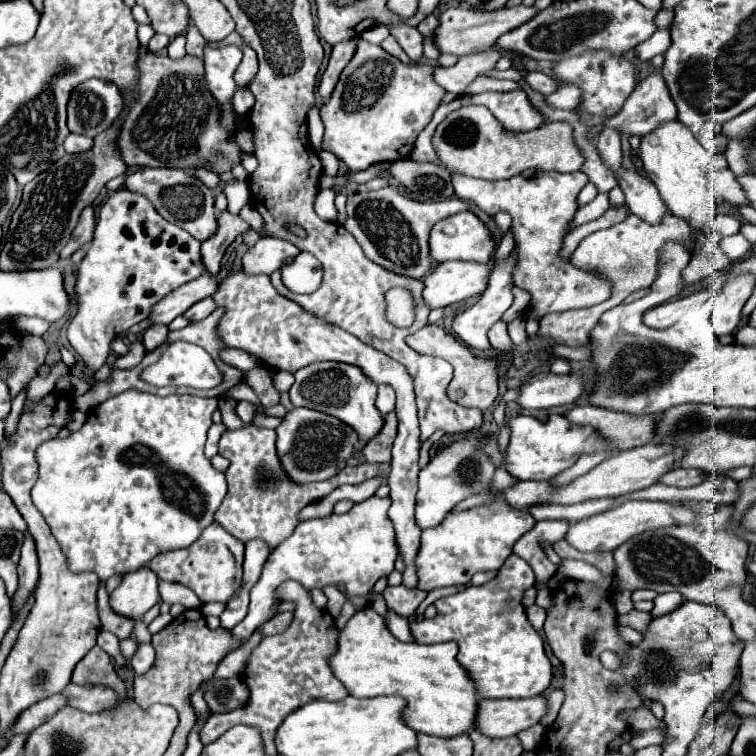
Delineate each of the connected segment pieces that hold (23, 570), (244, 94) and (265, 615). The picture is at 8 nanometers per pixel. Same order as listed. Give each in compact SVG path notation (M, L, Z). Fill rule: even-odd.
M24 535L24 545L22 545L22 557L18 565L18 575L20 575L20 589L16 591L16 601L12 611L16 613L28 599L30 591L34 589L38 581L38 555L36 555L36 543L32 535Z
M247 86L239 88L232 100L233 108L238 115L247 114L253 107L254 103L254 96Z
M368 497L366 501L356 503L344 515L332 513L328 517L298 523L296 531L288 539L284 539L276 549L270 551L262 577L252 587L248 615L236 625L236 629L230 629L230 633L246 641L256 627L270 621L278 613L280 605L276 589L288 579L298 581L306 589L322 589L332 585L344 587L348 597L364 597L380 577L388 577L394 571L394 561L398 557L398 547L394 541L396 533L388 517L390 503L390 497Z

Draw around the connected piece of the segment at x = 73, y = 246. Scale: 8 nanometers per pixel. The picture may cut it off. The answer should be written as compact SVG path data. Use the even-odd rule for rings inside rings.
M86 207L80 215L80 223L76 225L68 245L62 249L62 259L68 259L74 251L78 251L82 245L90 243L94 237L94 207Z

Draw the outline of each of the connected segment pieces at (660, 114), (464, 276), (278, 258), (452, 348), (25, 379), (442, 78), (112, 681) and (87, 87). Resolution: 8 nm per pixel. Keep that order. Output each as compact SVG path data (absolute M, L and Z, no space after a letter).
M660 71L646 77L626 99L622 111L608 119L606 123L592 127L592 137L600 133L604 125L618 127L620 133L630 135L646 135L660 127L666 121L676 119L676 105L668 93L668 87L664 85L664 79Z
M446 261L424 277L424 301L430 309L478 297L488 287L492 265L474 261Z
M262 237L254 247L246 251L242 257L242 271L246 275L260 275L260 273L272 273L284 265L286 259L296 257L300 251L296 245L276 239L276 237Z
M426 325L418 333L410 335L406 341L414 351L418 351L422 355L442 357L444 361L448 361L454 367L454 379L450 381L450 387L448 387L448 397L452 401L456 401L464 407L478 407L478 409L492 407L492 403L498 397L498 373L496 373L496 367L492 361L476 359L462 343L458 343L450 333L446 333L438 325Z
M26 333L24 335L24 349L20 349L20 353L16 353L16 361L12 361L12 377L8 377L6 385L10 389L10 395L16 397L20 391L24 391L30 383L30 379L36 375L36 365L44 363L48 353L48 345L32 335Z
M492 47L484 53L476 53L476 55L468 55L468 57L460 57L458 63L454 67L442 69L438 67L438 83L454 95L462 95L466 91L466 87L482 73L494 69L494 65L498 63L500 57L504 57L508 53L504 53L504 49Z
M98 645L94 649L90 649L90 653L84 659L78 661L78 665L74 667L72 683L76 683L76 685L110 687L110 689L114 689L120 695L118 697L118 705L122 701L128 701L124 681L116 675L116 669L114 669L112 659L108 657L108 653L104 653Z
M88 79L74 87L68 101L68 129L86 137L106 131L122 113L124 99L110 81Z

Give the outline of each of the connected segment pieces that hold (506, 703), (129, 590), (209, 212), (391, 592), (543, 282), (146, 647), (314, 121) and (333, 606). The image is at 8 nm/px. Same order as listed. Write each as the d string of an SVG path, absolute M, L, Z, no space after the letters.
M546 697L482 699L478 707L476 729L488 737L518 735L520 731L538 725L546 713Z
M148 567L126 573L120 587L114 589L110 595L112 611L134 621L142 619L142 615L158 601L158 577Z
M138 169L126 177L124 189L144 195L166 221L180 225L198 241L206 241L216 231L214 191L182 169Z
M398 585L398 587L386 587L382 597L386 599L386 605L390 611L408 619L410 615L414 615L418 605L426 599L426 591L404 589L402 585Z
M528 169L516 177L510 177L506 181L484 181L484 179L472 179L464 175L452 175L452 185L456 189L456 195L462 201L476 203L484 213L496 215L498 211L508 211L512 215L512 229L514 229L514 239L516 239L516 257L520 257L520 269L516 269L514 285L530 293L530 305L528 311L540 321L544 315L554 313L554 311L570 311L570 309L582 309L582 307L592 307L598 305L612 295L612 283L594 273L594 271L582 271L574 267L570 261L560 257L564 237L568 233L568 227L574 219L574 213L578 211L578 193L580 189L588 183L588 177L582 171L574 173L556 173L556 171L538 171L538 169Z
M150 643L140 645L138 651L136 651L136 655L130 661L130 665L132 665L132 669L134 669L136 675L146 673L152 667L152 663L154 663L154 647Z
M314 106L310 109L307 116L310 143L312 143L312 147L320 153L320 151L322 151L322 138L324 135L324 125L320 117L320 111Z
M324 589L324 593L326 593L326 597L328 597L326 609L328 609L334 617L338 617L338 615L340 615L340 609L342 609L342 605L348 601L348 597L344 597L338 589Z

